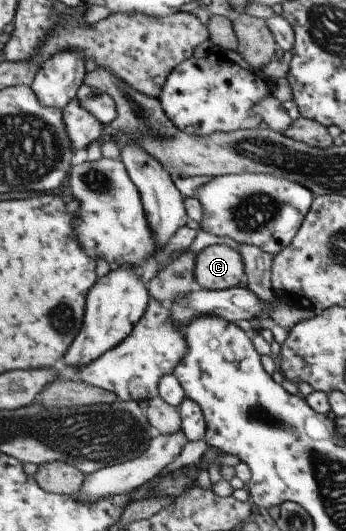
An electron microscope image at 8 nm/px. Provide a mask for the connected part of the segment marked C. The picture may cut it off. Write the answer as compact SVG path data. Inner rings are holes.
M229 244L206 247L198 255L196 278L203 289L226 290L237 287L245 274L244 257Z

